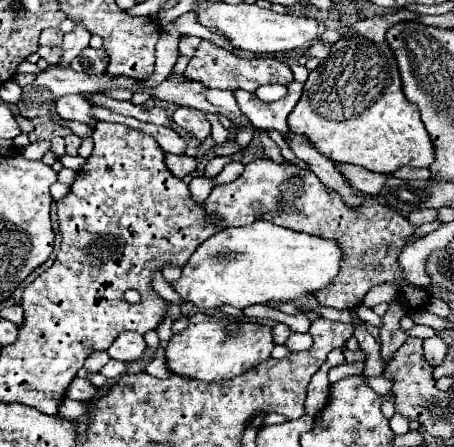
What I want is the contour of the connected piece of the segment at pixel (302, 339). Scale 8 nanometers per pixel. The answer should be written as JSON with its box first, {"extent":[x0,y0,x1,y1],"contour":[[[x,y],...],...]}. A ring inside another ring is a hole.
{"extent":[286,332,312,350],"contour":[[[304,332],[304,334],[292,334],[288,340],[286,340],[286,346],[290,350],[308,350],[312,346],[312,334],[310,332]]]}

